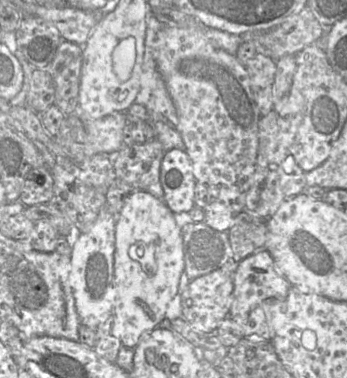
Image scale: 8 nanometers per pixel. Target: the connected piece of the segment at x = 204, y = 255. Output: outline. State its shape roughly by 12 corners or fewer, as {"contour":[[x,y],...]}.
{"contour":[[203,222],[182,228],[189,280],[233,260],[229,234]]}

